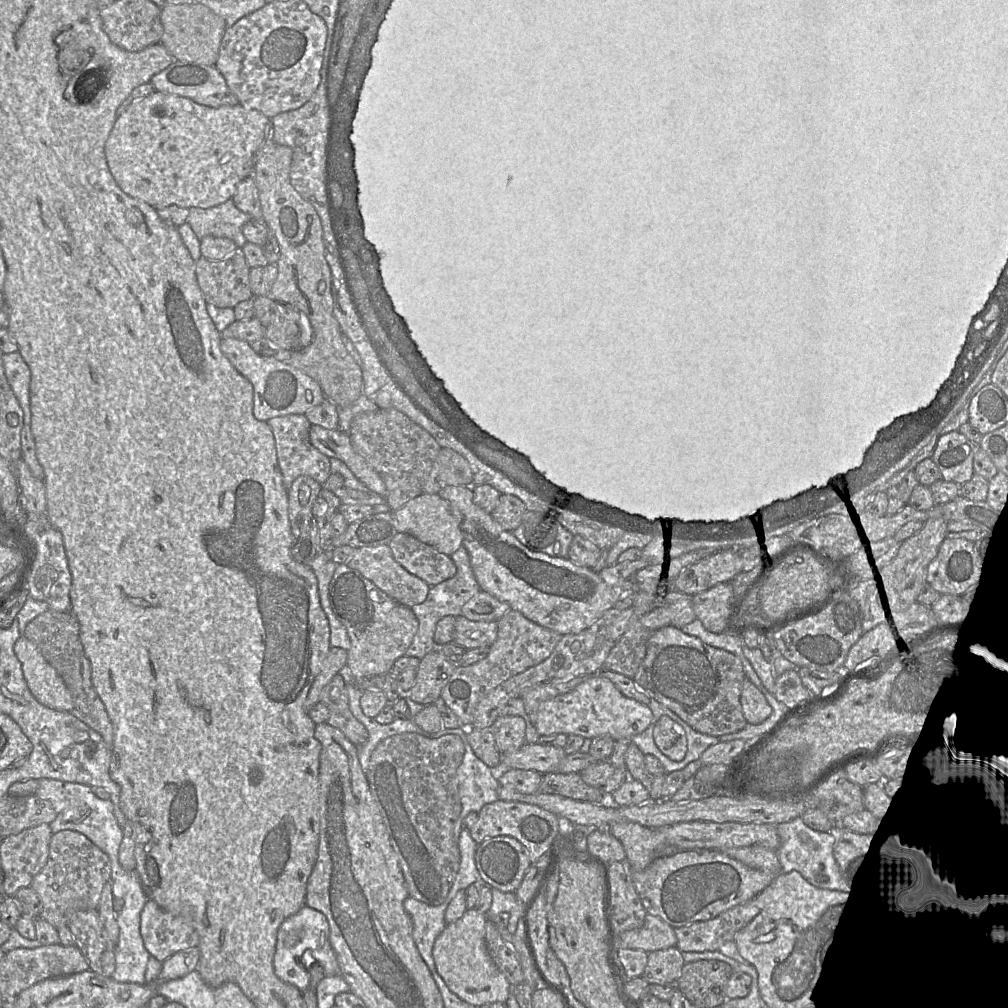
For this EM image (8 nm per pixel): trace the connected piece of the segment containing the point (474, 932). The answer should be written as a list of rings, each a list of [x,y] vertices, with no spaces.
[[[475,908],[467,909],[461,918],[446,925],[435,940],[432,951],[437,972],[448,989],[474,1007],[487,1003],[506,1003],[511,994],[511,984],[488,954],[485,925],[486,914]]]

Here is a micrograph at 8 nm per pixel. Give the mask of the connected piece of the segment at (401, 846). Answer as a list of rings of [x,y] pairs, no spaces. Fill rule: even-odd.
[[[402,733],[378,743],[366,771],[408,894],[430,906],[445,900],[460,866],[454,823],[462,810],[456,772],[463,755],[464,745],[457,734],[430,739],[417,733]]]

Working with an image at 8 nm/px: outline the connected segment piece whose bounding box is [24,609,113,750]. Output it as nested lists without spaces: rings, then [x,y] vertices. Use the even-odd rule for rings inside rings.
[[[49,609],[27,624],[24,636],[37,646],[44,658],[65,682],[74,701],[74,707],[70,713],[99,733],[106,746],[112,750],[113,726],[106,708],[93,686],[91,664],[80,640],[79,623],[75,616],[72,613]]]

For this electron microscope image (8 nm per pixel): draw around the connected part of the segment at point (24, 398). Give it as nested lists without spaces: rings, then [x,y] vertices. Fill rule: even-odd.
[[[18,351],[3,354],[2,360],[7,381],[23,411],[23,425],[31,427],[30,368]]]

